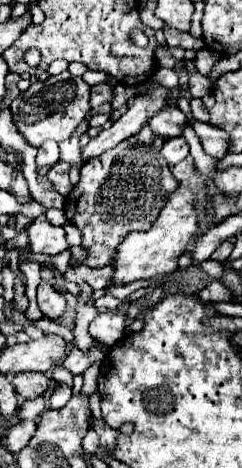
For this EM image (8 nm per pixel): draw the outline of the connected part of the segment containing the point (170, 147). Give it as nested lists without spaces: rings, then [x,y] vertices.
[[[174,137],[174,139],[166,139],[164,147],[162,147],[162,157],[166,159],[166,163],[172,167],[176,163],[180,163],[184,157],[188,155],[188,143],[184,137]]]

